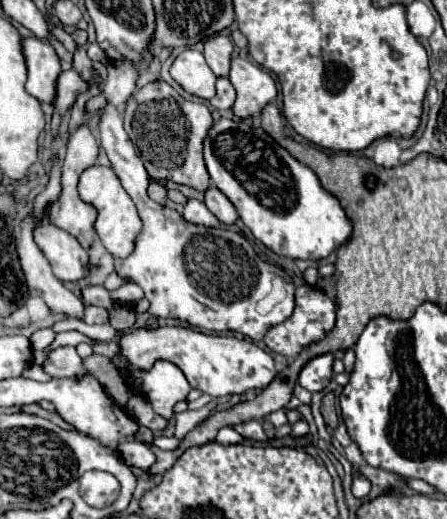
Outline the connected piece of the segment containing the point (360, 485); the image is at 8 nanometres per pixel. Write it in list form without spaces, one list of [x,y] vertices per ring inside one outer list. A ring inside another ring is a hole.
[[[356,470],[354,472],[354,478],[352,478],[352,494],[356,498],[366,498],[368,492],[370,492],[370,480]]]

